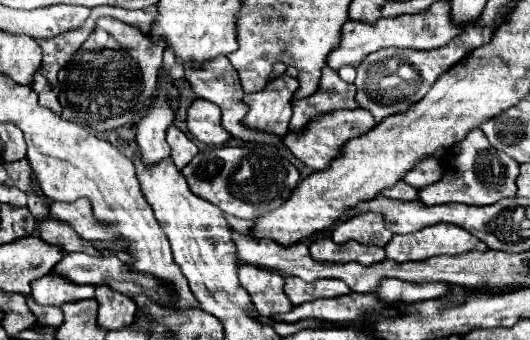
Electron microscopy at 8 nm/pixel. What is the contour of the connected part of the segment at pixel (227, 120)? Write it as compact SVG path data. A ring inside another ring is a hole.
M218 56L214 60L208 60L204 64L184 64L184 70L186 70L186 80L192 84L194 92L198 98L204 98L204 100L210 100L214 104L218 104L222 108L222 126L238 140L244 140L244 142L268 142L268 144L276 144L276 146L282 146L280 140L276 136L266 136L266 134L260 134L260 132L254 132L250 128L246 128L242 124L242 118L246 116L248 108L246 104L242 102L242 86L240 86L240 80L238 80L238 72L232 68L230 60L226 56Z

